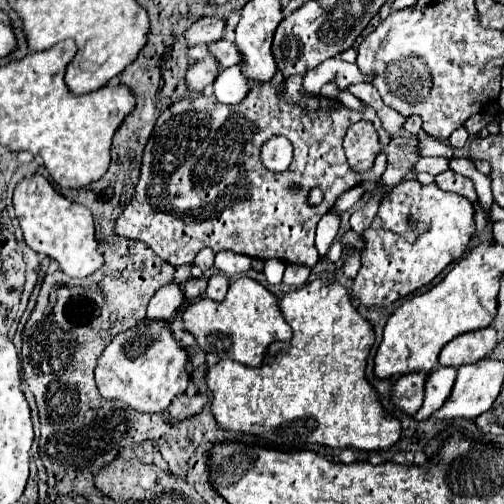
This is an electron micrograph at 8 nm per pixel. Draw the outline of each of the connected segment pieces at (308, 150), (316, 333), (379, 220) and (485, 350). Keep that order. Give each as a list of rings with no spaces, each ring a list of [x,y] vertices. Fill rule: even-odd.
[[[279,70],[267,84],[253,84],[249,94],[237,106],[219,104],[213,96],[209,98],[183,98],[167,108],[157,124],[155,130],[145,146],[143,166],[139,184],[135,194],[125,208],[125,212],[117,218],[115,232],[125,238],[145,242],[157,256],[167,260],[169,264],[193,264],[195,254],[201,248],[211,248],[213,252],[231,250],[237,254],[245,254],[249,258],[269,260],[279,258],[283,262],[303,264],[313,268],[319,260],[319,252],[315,248],[315,228],[321,216],[329,212],[335,198],[343,194],[349,186],[355,186],[363,180],[379,182],[387,167],[387,157],[380,153],[373,162],[373,166],[365,172],[355,172],[347,164],[343,152],[343,138],[347,132],[345,124],[355,124],[359,120],[367,120],[375,126],[380,143],[385,147],[391,141],[371,106],[361,112],[349,110],[337,100],[327,100],[323,96],[307,96],[301,90],[301,76],[283,78]],[[275,136],[287,136],[293,144],[293,164],[285,172],[271,172],[259,160],[261,144]],[[291,184],[299,184],[299,192],[289,192]],[[313,188],[321,188],[325,198],[321,204],[309,204],[309,192]]]
[[[316,279],[287,292],[279,306],[293,330],[289,342],[273,342],[259,368],[221,360],[207,372],[207,388],[213,394],[211,412],[219,422],[219,428],[233,434],[255,436],[279,452],[299,452],[307,444],[377,452],[391,450],[401,436],[401,424],[383,412],[377,392],[365,380],[365,360],[375,342],[375,332],[353,308],[347,290],[333,281]]]
[[[405,180],[390,190],[371,228],[363,232],[365,246],[361,254],[361,270],[353,280],[351,296],[353,300],[365,306],[389,306],[395,300],[429,284],[445,266],[449,266],[451,262],[459,260],[465,254],[467,244],[475,232],[473,204],[467,202],[467,198],[461,198],[459,194],[439,190],[435,182],[425,186],[417,180]]]
[[[481,328],[465,332],[453,338],[439,354],[441,366],[463,366],[483,360],[497,344],[497,332],[493,328]]]

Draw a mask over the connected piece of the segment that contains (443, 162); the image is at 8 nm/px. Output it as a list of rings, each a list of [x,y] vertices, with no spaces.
[[[422,157],[417,161],[412,172],[427,172],[436,176],[437,174],[449,169],[449,162],[452,158],[443,157]]]

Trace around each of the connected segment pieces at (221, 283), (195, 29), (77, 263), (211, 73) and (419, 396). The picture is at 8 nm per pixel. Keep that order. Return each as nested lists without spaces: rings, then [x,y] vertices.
[[[215,274],[209,278],[209,286],[203,294],[203,298],[213,298],[213,300],[223,300],[225,294],[229,290],[229,280],[227,276],[221,276],[221,274]]]
[[[217,16],[199,18],[197,22],[193,22],[193,24],[187,28],[185,42],[187,42],[187,46],[217,42],[217,40],[223,36],[223,28],[225,28],[225,20],[221,20],[221,18],[217,18]]]
[[[33,174],[23,178],[13,192],[15,216],[19,218],[19,226],[23,230],[25,244],[59,262],[59,268],[71,278],[85,278],[91,272],[99,270],[103,264],[103,256],[99,248],[95,248],[95,230],[91,212],[81,206],[65,200],[61,194],[53,190],[53,186],[41,176]]]
[[[213,56],[197,60],[187,70],[187,76],[185,76],[187,78],[187,90],[193,94],[201,94],[205,90],[205,86],[213,84],[217,74],[219,74],[219,64]]]
[[[407,374],[399,376],[391,386],[391,404],[403,414],[413,416],[423,404],[423,384],[427,374]]]

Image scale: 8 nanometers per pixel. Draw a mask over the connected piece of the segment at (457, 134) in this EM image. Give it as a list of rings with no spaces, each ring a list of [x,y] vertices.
[[[459,128],[459,130],[455,130],[455,132],[451,134],[451,138],[449,138],[449,146],[451,146],[451,148],[463,148],[467,140],[469,140],[469,132],[467,132],[467,128]]]

